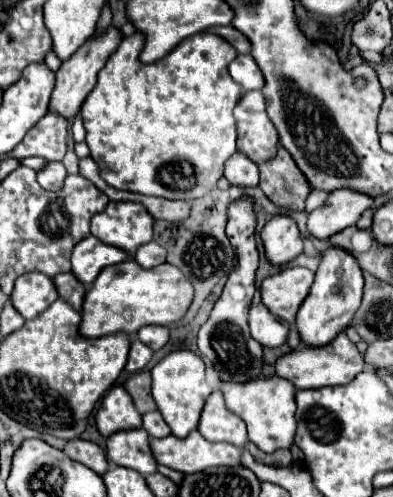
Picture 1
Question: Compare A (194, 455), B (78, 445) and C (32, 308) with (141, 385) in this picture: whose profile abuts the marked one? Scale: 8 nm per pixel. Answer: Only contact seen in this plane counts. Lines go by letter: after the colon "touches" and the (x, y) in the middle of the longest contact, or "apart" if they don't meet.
A: apart
B: apart
C: apart

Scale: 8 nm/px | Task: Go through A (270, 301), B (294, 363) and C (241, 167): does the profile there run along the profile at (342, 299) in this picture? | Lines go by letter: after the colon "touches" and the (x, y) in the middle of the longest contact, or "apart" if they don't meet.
A: touches (304, 298)
B: touches (323, 344)
C: apart

